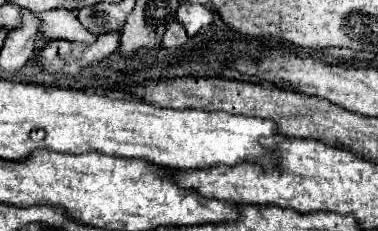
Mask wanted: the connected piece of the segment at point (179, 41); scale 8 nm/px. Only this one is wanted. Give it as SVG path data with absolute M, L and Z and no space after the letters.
M172 22L168 26L168 30L166 30L166 34L164 34L162 48L164 50L178 50L178 48L182 48L186 44L186 40L188 40L188 36L184 34L184 28L180 24Z

